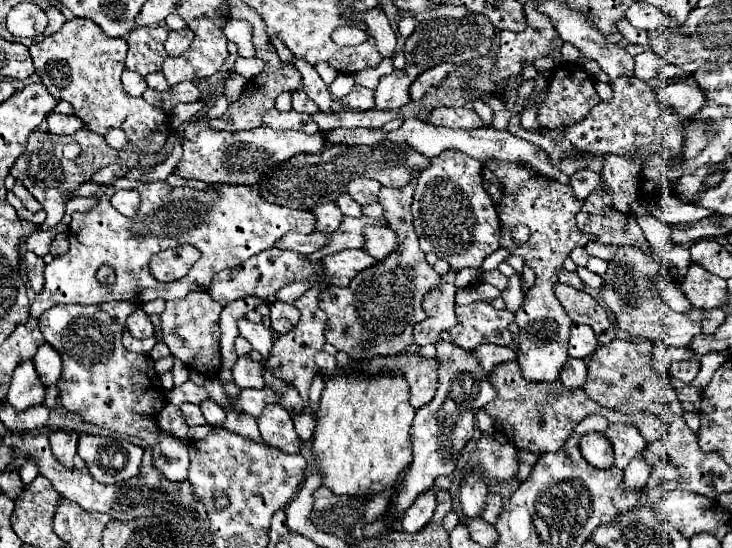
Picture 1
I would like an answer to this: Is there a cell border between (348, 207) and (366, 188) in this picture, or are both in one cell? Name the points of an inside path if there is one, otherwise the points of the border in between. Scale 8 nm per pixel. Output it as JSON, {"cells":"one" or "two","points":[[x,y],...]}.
{"cells":"two","points":[[347,192],[348,195],[352,197],[352,199],[356,201],[358,205],[361,206]]}

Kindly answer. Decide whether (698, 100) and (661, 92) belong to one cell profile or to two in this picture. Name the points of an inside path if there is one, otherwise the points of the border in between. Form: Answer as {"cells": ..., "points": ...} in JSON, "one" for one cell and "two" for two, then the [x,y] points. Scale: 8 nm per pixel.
{"cells":"one","points":[[680,92]]}

